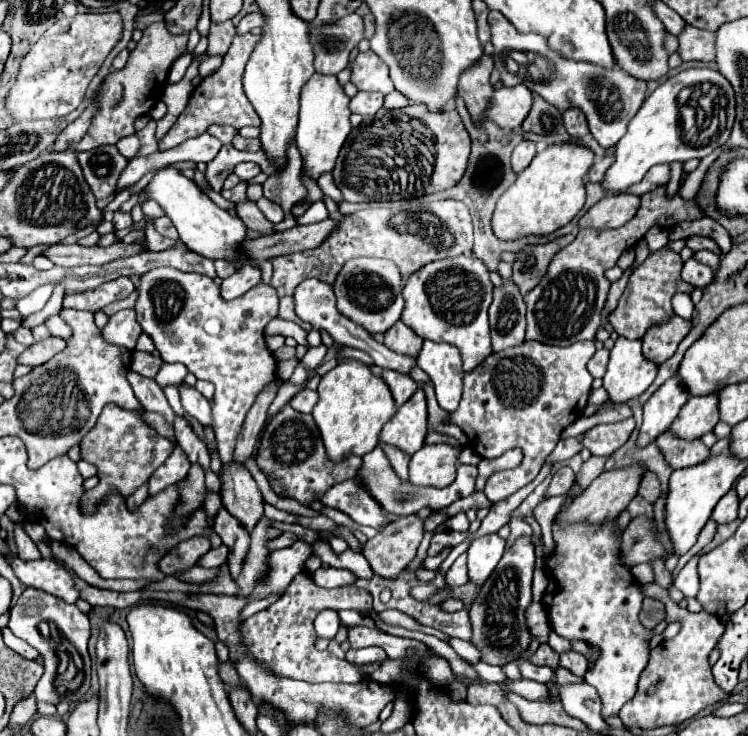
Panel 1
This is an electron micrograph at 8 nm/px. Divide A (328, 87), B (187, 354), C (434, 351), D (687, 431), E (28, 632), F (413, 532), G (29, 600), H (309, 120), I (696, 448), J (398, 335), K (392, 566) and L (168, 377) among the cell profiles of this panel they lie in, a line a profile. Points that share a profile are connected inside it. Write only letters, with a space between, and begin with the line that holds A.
A H
B
C
D
E G
F K
I
J
L

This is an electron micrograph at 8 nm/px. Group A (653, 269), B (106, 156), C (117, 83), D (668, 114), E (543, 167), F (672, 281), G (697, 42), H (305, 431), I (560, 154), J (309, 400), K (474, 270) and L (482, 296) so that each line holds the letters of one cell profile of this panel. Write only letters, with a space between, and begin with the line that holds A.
A F
B
C
D
E I
G
H
J
K L

